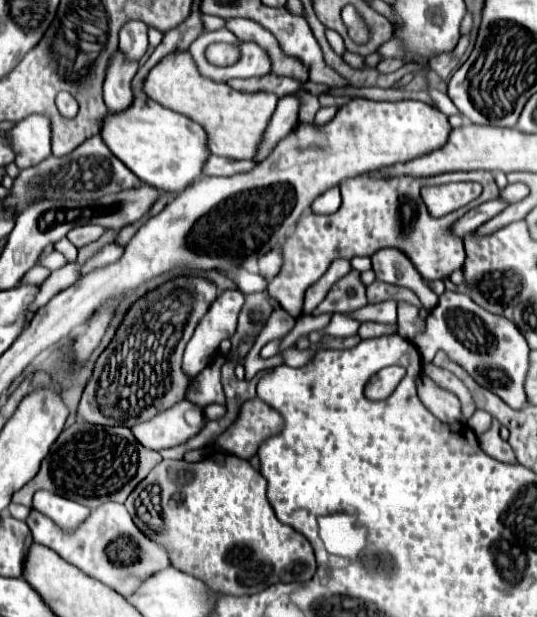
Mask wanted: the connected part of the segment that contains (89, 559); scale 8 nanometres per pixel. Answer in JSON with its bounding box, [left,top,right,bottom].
[26,501,172,597]

